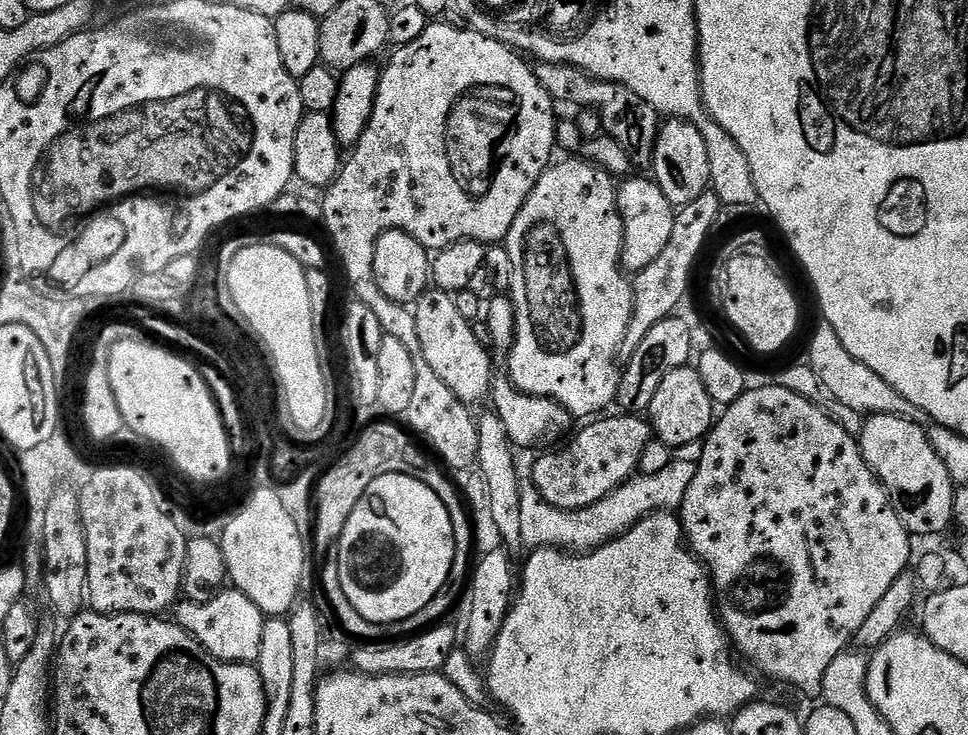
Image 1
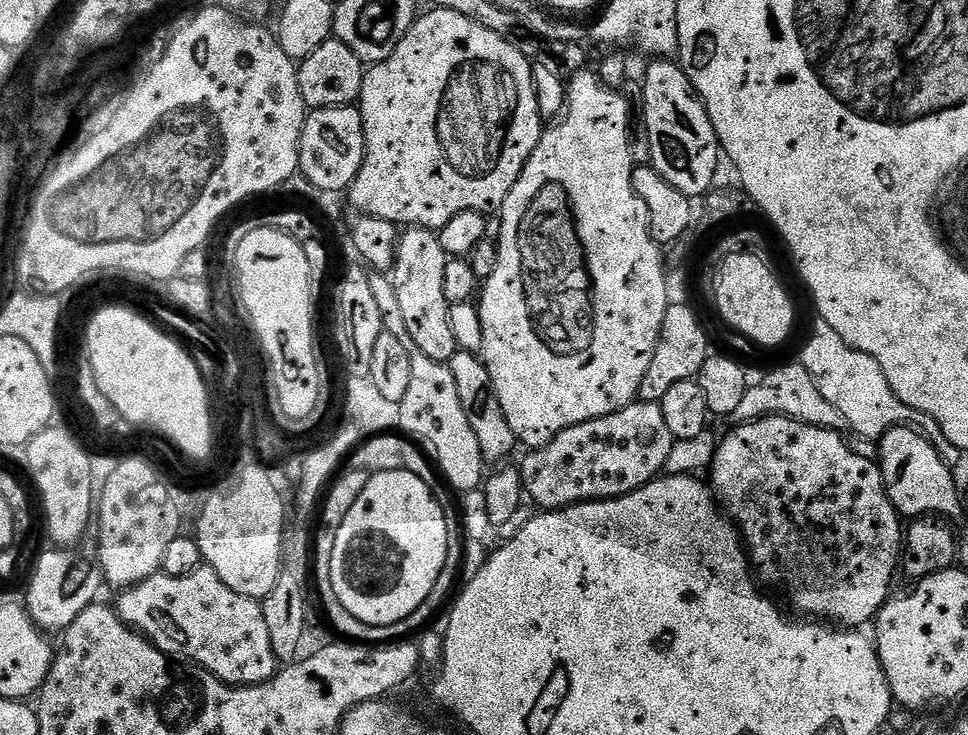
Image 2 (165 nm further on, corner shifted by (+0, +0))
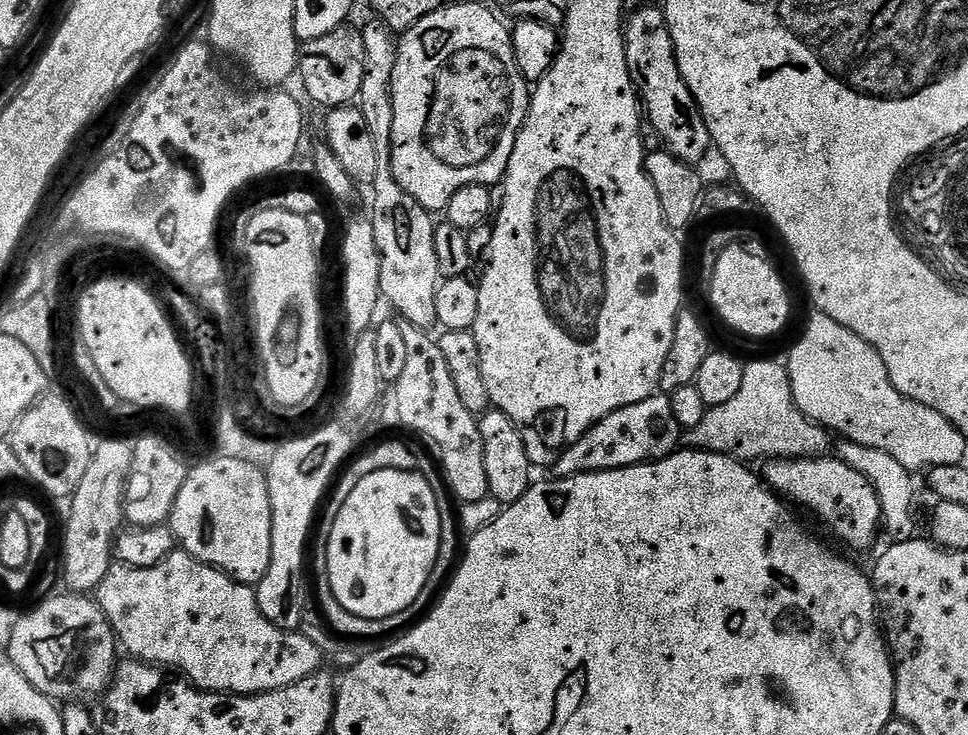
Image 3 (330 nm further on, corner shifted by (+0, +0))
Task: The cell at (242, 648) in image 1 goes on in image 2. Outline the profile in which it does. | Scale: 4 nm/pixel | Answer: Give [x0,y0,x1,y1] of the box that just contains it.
[114,566,278,684]

